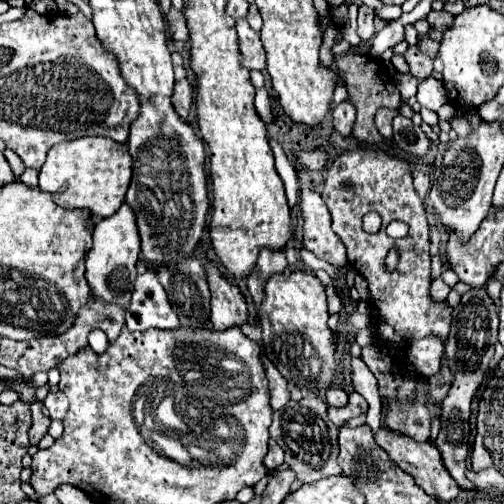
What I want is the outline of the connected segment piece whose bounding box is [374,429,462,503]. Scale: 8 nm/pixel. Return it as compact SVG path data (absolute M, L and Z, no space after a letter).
M380 429L376 435L374 435L376 443L390 455L390 459L400 465L406 473L410 473L414 477L414 481L432 497L436 497L440 503L450 503L454 501L462 489L456 485L456 481L452 481L452 475L444 469L444 463L442 463L442 457L440 457L440 451L436 449L436 445L432 443L418 443L418 441L412 441L410 437L404 437L404 435L394 435L390 431L384 431Z

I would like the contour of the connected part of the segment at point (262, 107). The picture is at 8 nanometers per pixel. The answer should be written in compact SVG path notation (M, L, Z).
M258 89L258 91L256 91L256 101L254 101L258 115L260 115L266 123L270 123L270 121L274 119L272 109L270 109L270 99L268 99L268 97L270 97L270 95L268 95L266 89Z

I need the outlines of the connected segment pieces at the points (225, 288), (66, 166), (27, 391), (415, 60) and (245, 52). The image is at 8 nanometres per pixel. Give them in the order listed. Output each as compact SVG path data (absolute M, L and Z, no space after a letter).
M208 265L206 273L212 293L210 319L214 329L222 331L230 327L242 327L244 323L248 323L248 307L240 289L234 283L226 281L214 265Z
M80 137L74 141L58 143L48 151L46 163L40 169L40 191L54 193L56 203L64 209L86 207L92 211L92 215L104 219L104 217L110 217L112 213L116 213L116 209L120 209L120 205L124 203L124 195L130 185L130 177L132 177L132 159L130 159L126 143L116 143L108 137Z
M8 379L8 383L22 395L20 399L22 401L30 401L30 403L34 403L36 401L36 395L34 395L34 389L32 387L28 387L24 381L20 381L20 379L16 379L16 381L12 381L12 379Z
M418 45L414 47L408 47L408 51L404 53L408 65L410 65L410 73L418 79L418 81L424 81L430 73L432 73L432 59L428 59L420 49Z
M246 19L238 21L236 31L238 31L238 39L240 39L240 53L244 57L242 65L248 67L250 71L252 69L262 71L266 67L266 53L264 53L264 47L262 47L260 35L254 29L250 29Z

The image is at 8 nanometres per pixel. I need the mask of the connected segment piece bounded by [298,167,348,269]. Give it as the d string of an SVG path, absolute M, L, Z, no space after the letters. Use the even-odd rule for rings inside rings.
M298 167L300 177L300 209L304 215L304 247L316 257L328 261L330 265L344 269L348 265L346 245L332 231L330 213L320 197L310 187L310 177L304 169Z

